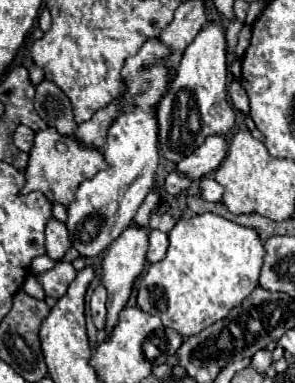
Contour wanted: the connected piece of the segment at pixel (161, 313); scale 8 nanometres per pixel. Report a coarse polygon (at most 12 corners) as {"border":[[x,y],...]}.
{"border":[[179,219],[137,307],[181,337],[259,285],[255,229]]}

